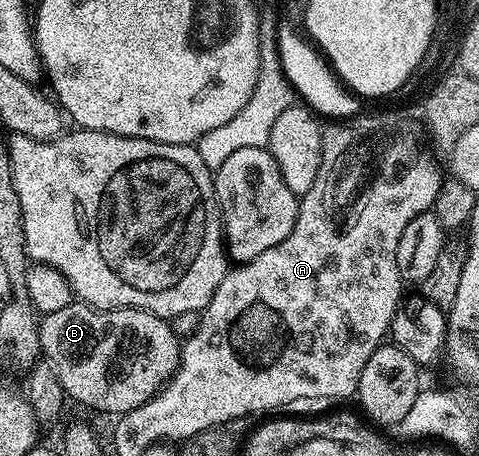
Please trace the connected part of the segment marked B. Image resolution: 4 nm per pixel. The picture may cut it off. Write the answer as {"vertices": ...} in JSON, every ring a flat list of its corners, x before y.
{"vertices":[[74,301,63,309,44,316,40,321,42,323,37,328,37,334,44,360,59,378,66,396,85,407,111,413,113,417,125,414,156,395,177,370,180,338,177,339,166,320,150,311,136,310,133,307,99,311,88,304]]}

